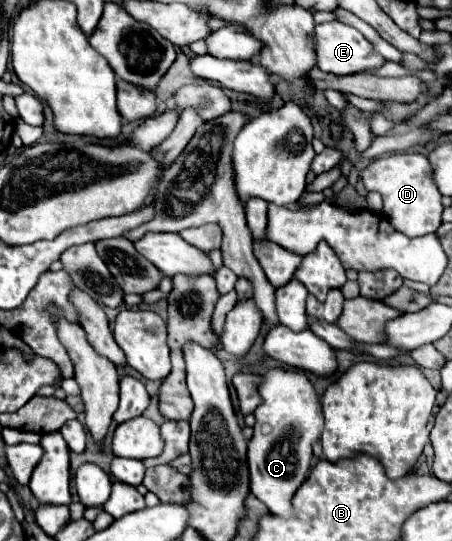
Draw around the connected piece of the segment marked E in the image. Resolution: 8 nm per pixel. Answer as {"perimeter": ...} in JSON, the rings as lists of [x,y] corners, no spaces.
{"perimeter":[[[330,22],[330,24],[316,26],[316,52],[318,52],[318,68],[322,72],[330,72],[336,76],[378,70],[386,62],[386,58],[380,56],[372,48],[372,44],[364,38],[364,34],[360,34],[356,28],[342,24],[342,22]]]}

